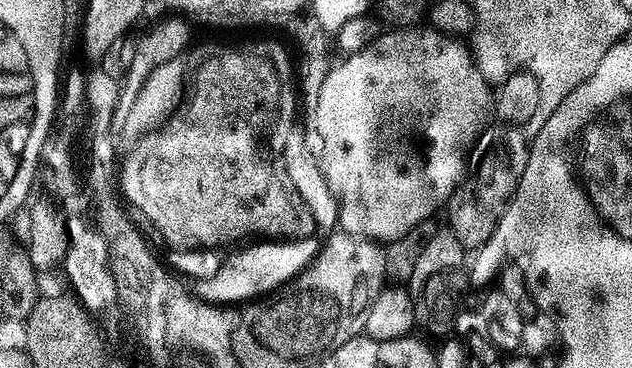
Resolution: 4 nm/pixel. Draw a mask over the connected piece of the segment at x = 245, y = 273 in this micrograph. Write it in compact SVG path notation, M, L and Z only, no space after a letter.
M314 237L298 240L263 240L258 243L260 246L239 250L232 258L227 256L222 259L217 274L211 279L196 281L193 286L194 293L207 302L216 304L243 304L256 296L270 295L284 282L291 281L315 259L320 247L320 243L315 241Z

